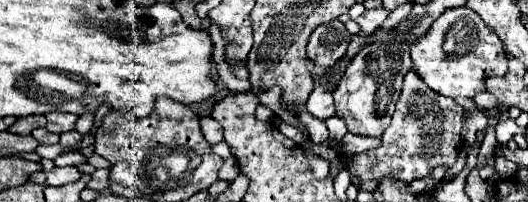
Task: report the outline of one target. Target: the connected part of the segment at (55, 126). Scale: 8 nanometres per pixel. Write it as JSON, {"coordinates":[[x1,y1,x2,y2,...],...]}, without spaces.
{"coordinates":[[49,113,47,115,47,129,53,133,65,133,75,129,75,121,79,117,73,113]]}

